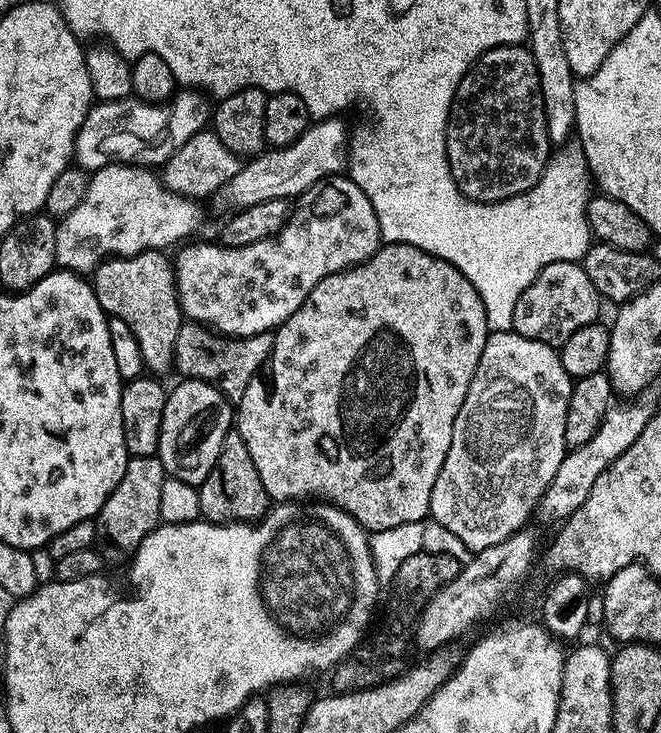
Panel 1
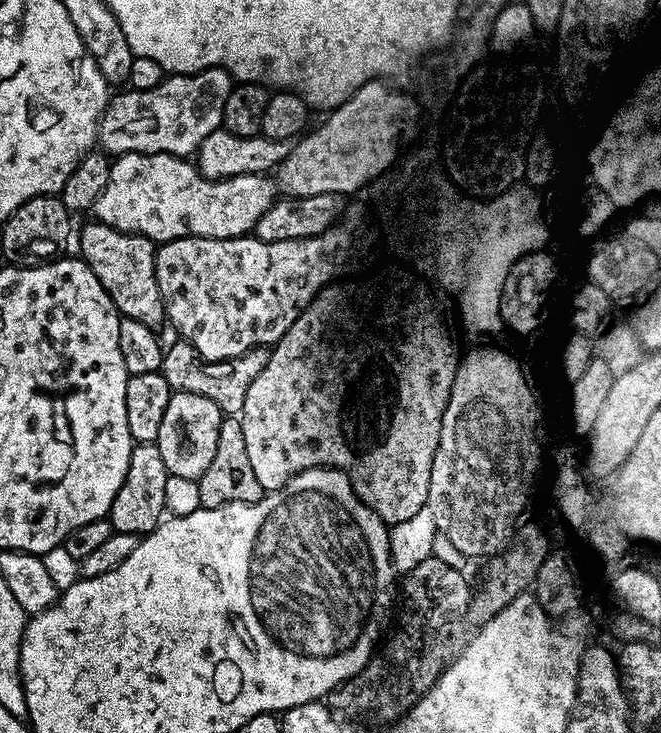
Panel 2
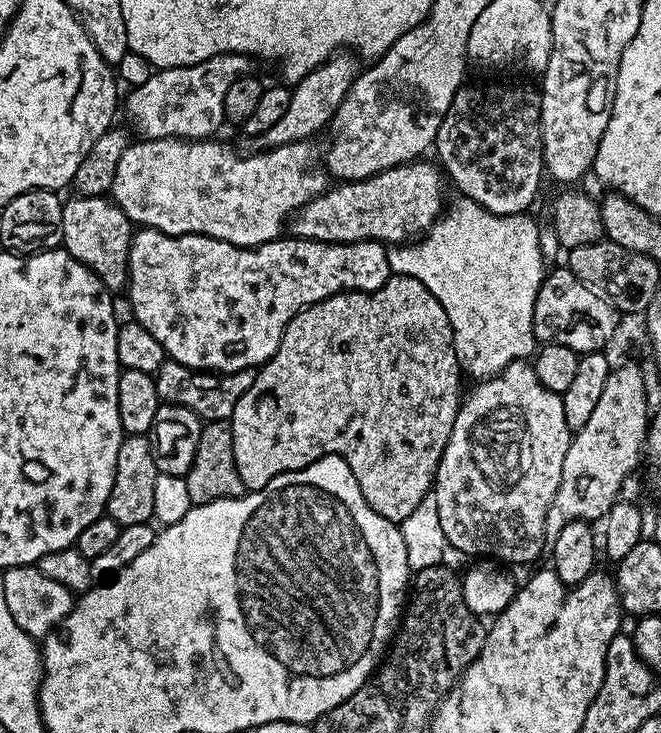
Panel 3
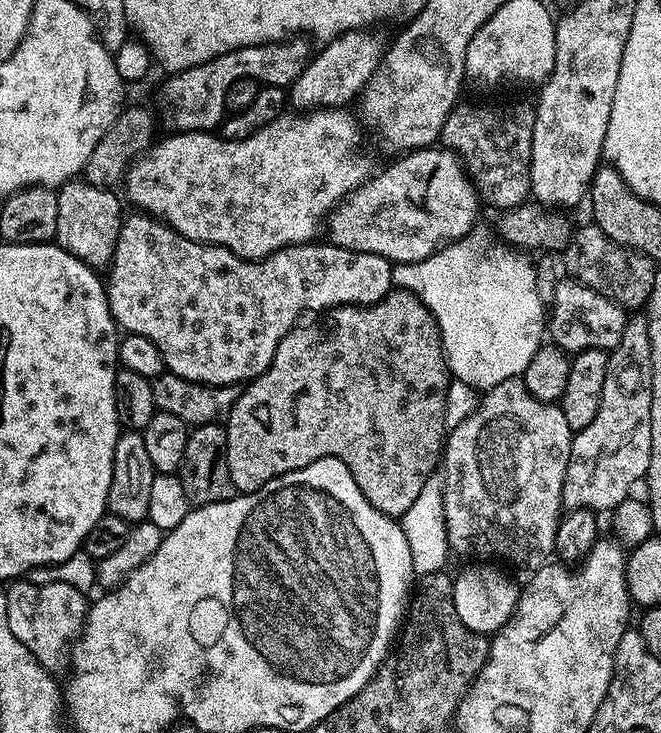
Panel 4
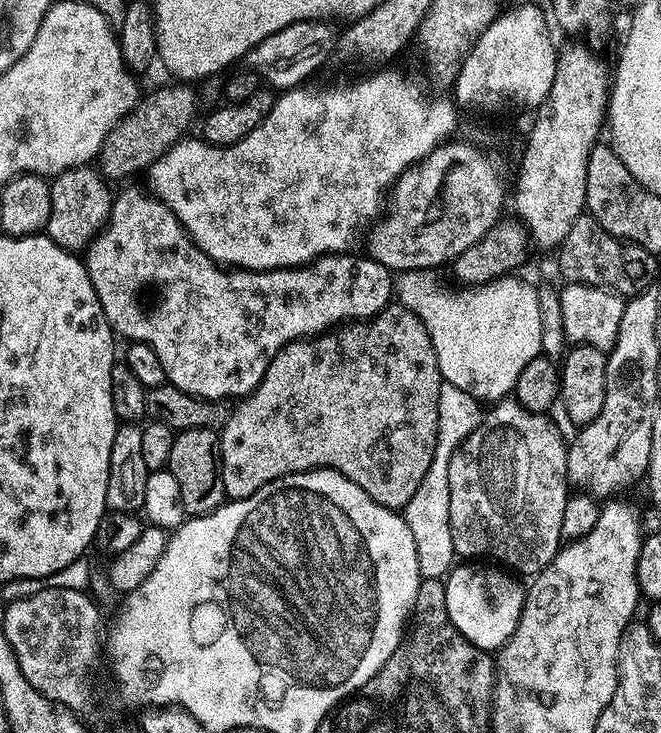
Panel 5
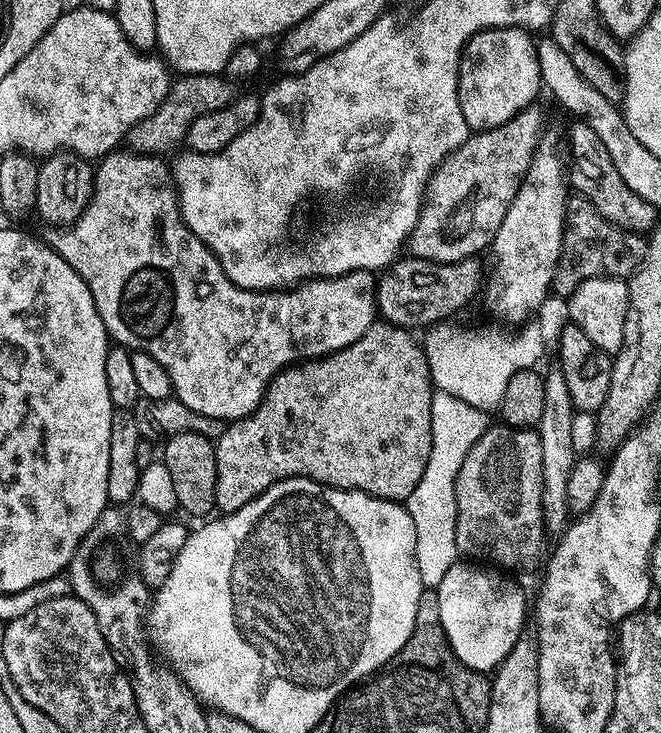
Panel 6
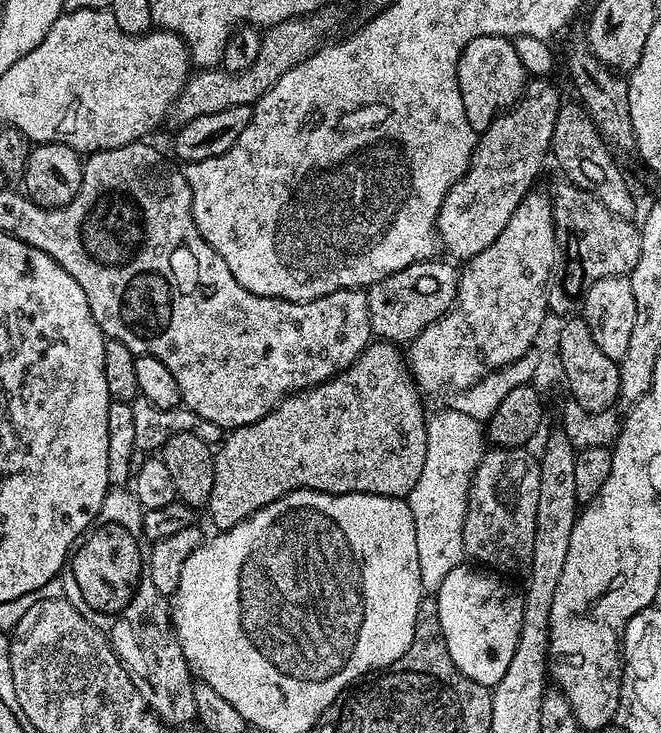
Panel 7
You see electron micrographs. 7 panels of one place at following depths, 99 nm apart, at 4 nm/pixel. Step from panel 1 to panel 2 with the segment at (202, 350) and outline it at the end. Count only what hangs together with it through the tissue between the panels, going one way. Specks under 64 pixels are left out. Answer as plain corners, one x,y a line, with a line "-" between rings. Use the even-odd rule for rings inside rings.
173,339
172,345
164,348
164,357
160,363
161,374
175,392
193,392
210,398
217,404
224,416
239,417
242,402
246,402
246,390
250,390
250,382
262,374
262,369
268,361
269,349
267,347
251,348
246,354
236,356
232,360
214,360
202,362
200,355
190,346
187,340

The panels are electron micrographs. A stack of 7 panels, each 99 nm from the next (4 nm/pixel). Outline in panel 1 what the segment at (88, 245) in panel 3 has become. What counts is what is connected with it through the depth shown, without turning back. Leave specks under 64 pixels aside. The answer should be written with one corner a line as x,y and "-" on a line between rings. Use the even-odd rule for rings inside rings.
149,250
133,256
113,256
96,265
90,283
102,310
117,316
130,326
142,349
145,369
152,374
173,367
174,342
182,323
180,300
176,297
176,273
171,259
163,251

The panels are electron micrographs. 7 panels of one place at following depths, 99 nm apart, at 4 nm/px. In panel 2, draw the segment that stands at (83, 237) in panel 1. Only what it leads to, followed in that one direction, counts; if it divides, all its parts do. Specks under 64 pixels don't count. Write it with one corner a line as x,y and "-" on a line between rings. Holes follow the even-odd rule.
127,152
124,156
115,157
111,165
110,178
106,178
106,188
102,190
102,194
98,194
94,205
95,219
99,223
118,229
119,232
133,232
135,236
144,236
153,242
177,240
187,236
231,241
247,237
253,231
256,220
274,199
274,184
267,175
246,174
221,180
208,180
191,159
182,156
171,156
161,152

